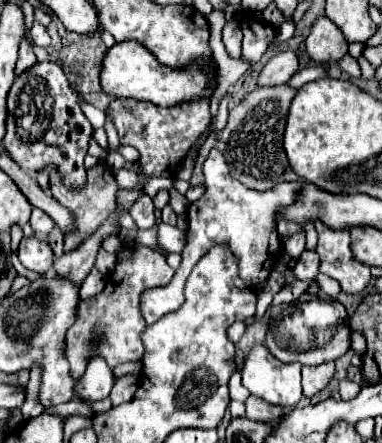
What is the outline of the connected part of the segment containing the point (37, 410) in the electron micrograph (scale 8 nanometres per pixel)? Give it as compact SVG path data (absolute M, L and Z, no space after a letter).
M35 364L30 370L29 382L26 387L26 400L21 407L24 420L32 419L40 415L44 409L38 400L41 384L41 367Z

